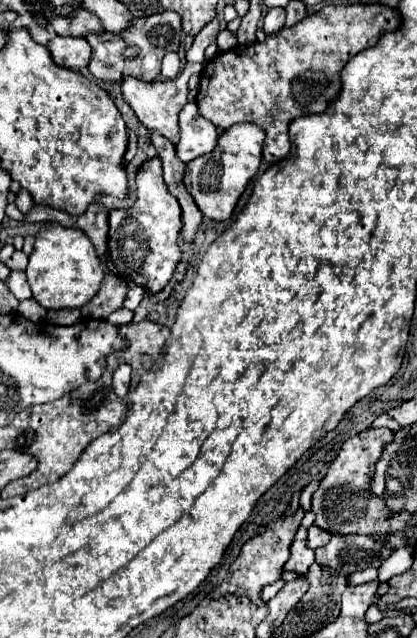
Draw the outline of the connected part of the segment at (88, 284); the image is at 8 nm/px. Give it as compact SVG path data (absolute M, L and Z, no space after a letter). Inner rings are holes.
M43 223L35 237L35 249L29 255L27 281L33 291L33 299L45 309L77 309L83 307L99 291L103 281L103 263L97 257L93 243L83 231L61 227L59 223Z

